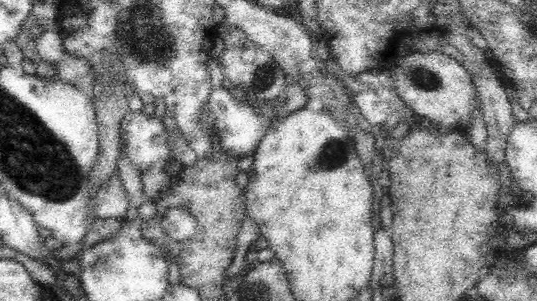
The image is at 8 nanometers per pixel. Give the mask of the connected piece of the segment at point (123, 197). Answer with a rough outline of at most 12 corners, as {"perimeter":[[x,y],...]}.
{"perimeter":[[118,170],[95,195],[97,218],[125,219],[129,197]]}

